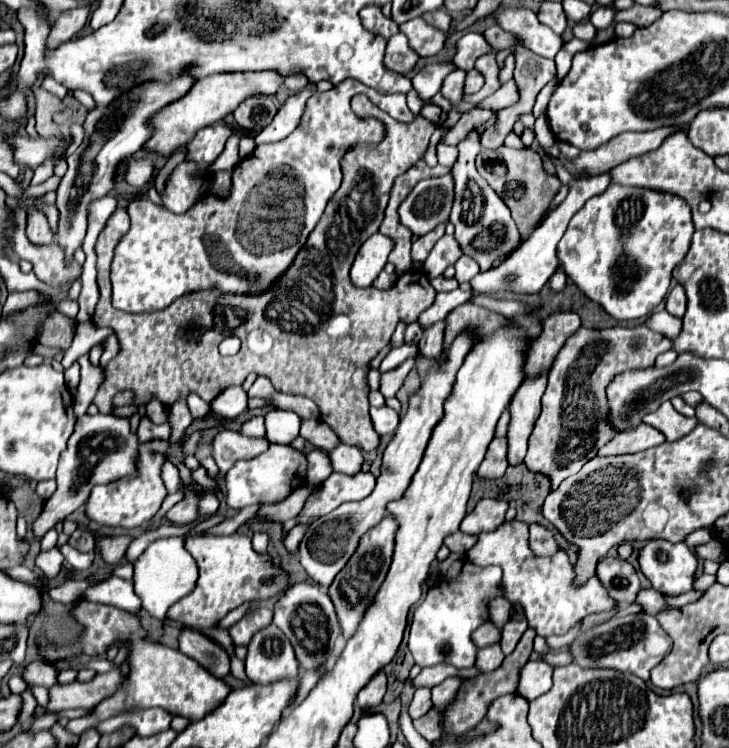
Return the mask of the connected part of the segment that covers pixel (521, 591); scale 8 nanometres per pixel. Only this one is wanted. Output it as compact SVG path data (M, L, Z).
M524 521L502 523L490 533L480 533L476 545L466 551L466 557L470 563L480 567L502 567L500 589L504 599L512 605L520 605L526 615L528 627L532 627L542 637L564 635L588 613L610 611L616 607L616 601L606 593L606 587L598 581L596 575L592 575L580 587L574 585L574 565L570 563L564 549L558 549L558 553L552 557L534 555L528 547L528 525Z

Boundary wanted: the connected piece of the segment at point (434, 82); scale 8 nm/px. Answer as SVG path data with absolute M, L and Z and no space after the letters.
M432 63L432 65L426 65L422 71L418 71L414 77L412 77L412 87L416 89L418 97L428 103L442 87L442 81L444 77L454 71L456 67L452 63Z

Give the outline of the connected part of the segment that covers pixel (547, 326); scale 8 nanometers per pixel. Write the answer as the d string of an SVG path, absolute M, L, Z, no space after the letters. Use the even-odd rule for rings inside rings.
M572 311L554 313L542 321L542 333L534 341L534 347L528 351L526 377L530 373L538 373L538 369L550 369L558 349L562 349L564 341L576 333L580 327L580 317Z

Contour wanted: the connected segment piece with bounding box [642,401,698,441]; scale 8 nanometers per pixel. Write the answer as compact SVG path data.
M664 401L656 411L648 413L646 417L642 417L642 421L646 425L652 425L654 429L662 431L668 441L684 437L686 433L690 433L690 429L694 429L694 423L698 423L696 417L684 417L684 415L680 415L672 407L670 401Z

